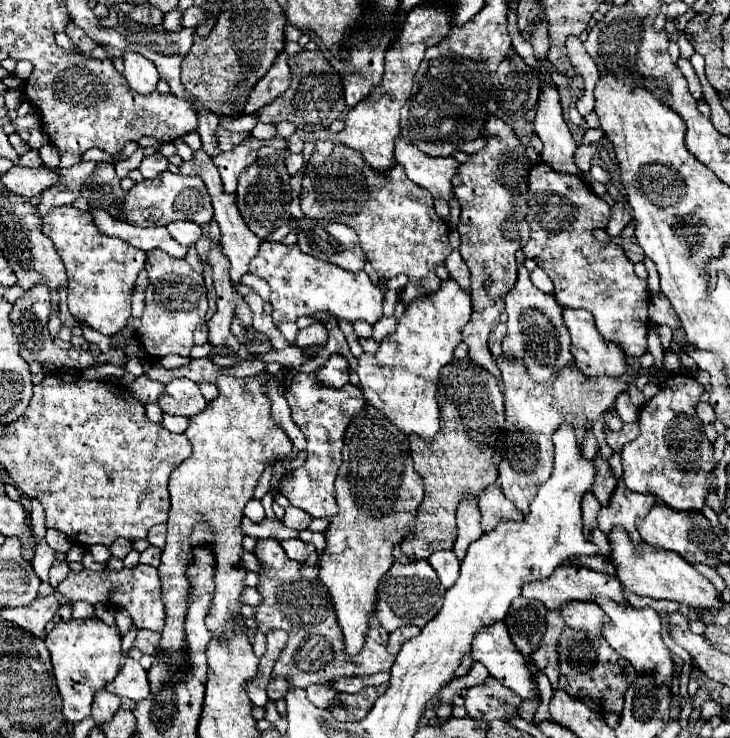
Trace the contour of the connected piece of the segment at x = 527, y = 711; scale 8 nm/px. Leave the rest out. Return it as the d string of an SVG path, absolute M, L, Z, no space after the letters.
M529 698L529 700L523 700L521 704L519 704L519 716L521 718L525 718L525 720L533 720L534 714L536 713L536 708L538 708L539 702L537 702L537 698Z

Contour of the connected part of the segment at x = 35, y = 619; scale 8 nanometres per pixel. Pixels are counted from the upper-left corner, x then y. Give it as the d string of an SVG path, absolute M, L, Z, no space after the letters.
M55 594L45 596L45 598L37 598L33 600L29 606L23 608L3 608L1 610L1 618L21 626L23 630L41 636L45 630L45 624L55 616L55 612L59 610L59 600Z

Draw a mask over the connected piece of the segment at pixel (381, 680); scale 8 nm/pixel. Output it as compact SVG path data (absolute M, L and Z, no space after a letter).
M390 671L379 672L375 675L362 677L364 686L380 686L388 682L390 679Z

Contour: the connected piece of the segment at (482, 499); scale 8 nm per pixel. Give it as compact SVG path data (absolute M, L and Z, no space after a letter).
M493 484L493 486L485 488L483 494L479 494L479 508L481 508L481 514L483 514L481 526L483 526L485 532L489 532L491 526L495 526L499 522L499 518L515 518L515 520L519 520L523 516L515 508L515 504L505 498L499 484Z

